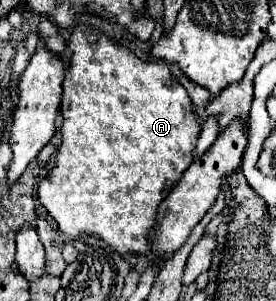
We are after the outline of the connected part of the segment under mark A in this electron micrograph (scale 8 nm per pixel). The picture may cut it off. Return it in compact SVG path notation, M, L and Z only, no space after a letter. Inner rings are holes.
M77 23L73 27L71 39L69 39L69 51L71 51L71 55L67 59L67 71L65 71L63 95L61 95L61 115L63 115L63 125L59 129L61 145L57 147L55 165L39 181L37 199L49 211L49 215L57 221L59 231L69 235L71 239L77 239L79 235L95 235L95 237L101 237L105 243L109 243L119 253L143 253L143 255L147 255L147 251L149 251L147 237L149 237L151 227L155 225L159 203L175 187L175 183L181 179L183 171L193 161L193 149L195 149L195 143L197 143L197 137L199 137L199 131L201 131L199 129L199 119L195 119L197 115L195 115L193 103L191 103L185 87L179 81L173 79L165 61L145 61L143 63L131 49L117 45L111 37L107 37L105 33L101 33L97 29L91 29L85 23Z

